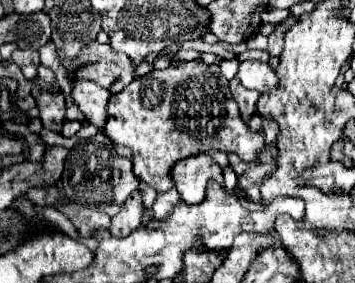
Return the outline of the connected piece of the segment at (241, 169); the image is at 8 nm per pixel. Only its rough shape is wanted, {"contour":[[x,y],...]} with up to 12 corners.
{"contour":[[269,151],[245,163],[229,153],[229,165],[239,177],[239,187],[261,201],[259,187],[267,177]]}

